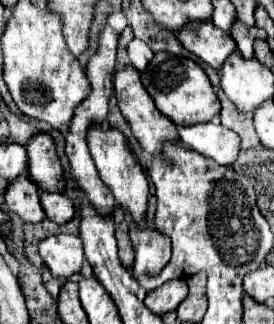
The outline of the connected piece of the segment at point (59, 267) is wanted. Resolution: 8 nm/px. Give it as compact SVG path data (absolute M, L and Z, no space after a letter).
M68 233L46 237L40 241L40 257L54 277L70 277L80 273L84 259L82 241L80 237Z

